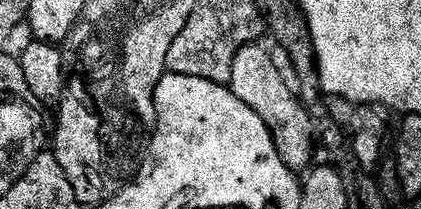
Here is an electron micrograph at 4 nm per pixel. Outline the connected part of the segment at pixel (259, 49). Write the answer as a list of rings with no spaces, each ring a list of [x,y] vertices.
[[[254,43],[243,47],[239,55],[235,55],[228,84],[234,95],[243,103],[247,103],[247,107],[251,107],[263,119],[285,166],[294,171],[305,168],[308,170],[314,164],[314,122],[311,120],[309,110],[301,104],[301,98],[297,96],[294,86],[290,84],[287,77],[285,82],[280,67],[273,62],[272,55],[263,46],[264,44]]]

